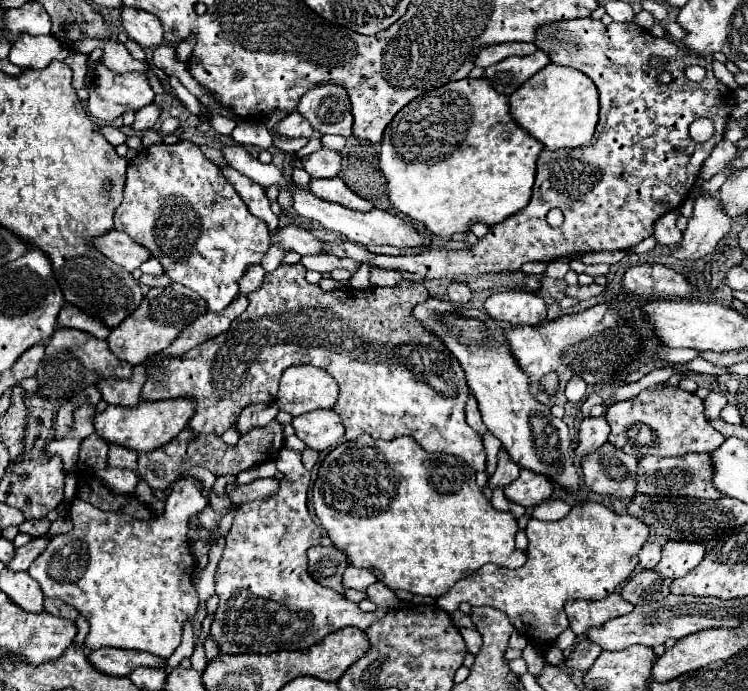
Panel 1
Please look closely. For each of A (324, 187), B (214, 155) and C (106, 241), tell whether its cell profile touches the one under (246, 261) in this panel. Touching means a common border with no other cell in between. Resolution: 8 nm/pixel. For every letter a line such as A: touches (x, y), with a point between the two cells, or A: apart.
A: apart
B: touches (208, 159)
C: touches (134, 240)

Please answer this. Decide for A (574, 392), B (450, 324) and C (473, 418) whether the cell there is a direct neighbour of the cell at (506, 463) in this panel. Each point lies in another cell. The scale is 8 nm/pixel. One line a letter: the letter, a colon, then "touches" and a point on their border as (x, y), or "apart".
A: apart
B: touches (511, 457)
C: apart

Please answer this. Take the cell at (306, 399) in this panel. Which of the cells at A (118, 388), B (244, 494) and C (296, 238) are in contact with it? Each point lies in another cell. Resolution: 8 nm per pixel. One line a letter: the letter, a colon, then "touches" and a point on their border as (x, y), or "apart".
A: apart
B: apart
C: apart

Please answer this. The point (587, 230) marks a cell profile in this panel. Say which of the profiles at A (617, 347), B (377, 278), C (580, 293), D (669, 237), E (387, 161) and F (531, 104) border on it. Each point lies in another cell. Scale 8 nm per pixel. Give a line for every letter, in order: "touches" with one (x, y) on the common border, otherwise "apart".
A: apart
B: touches (390, 269)
C: apart
D: touches (660, 217)
E: touches (530, 196)
F: touches (598, 98)

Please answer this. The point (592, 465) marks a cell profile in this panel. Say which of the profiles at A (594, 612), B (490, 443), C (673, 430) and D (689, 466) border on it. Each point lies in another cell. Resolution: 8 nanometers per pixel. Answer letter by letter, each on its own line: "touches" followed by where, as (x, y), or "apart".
A: apart
B: apart
C: touches (622, 450)
D: touches (637, 476)

